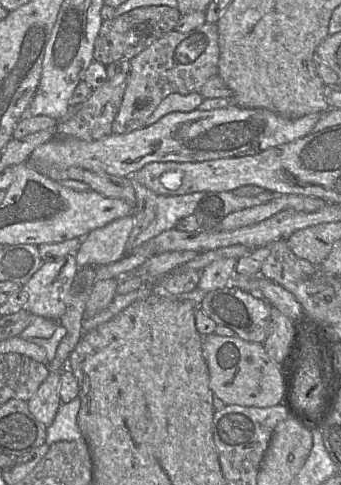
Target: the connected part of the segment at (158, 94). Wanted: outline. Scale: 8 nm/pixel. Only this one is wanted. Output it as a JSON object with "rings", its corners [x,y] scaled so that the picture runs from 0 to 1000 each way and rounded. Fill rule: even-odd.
{"rings":[[[604,45],[545,68],[504,62],[446,89],[425,103],[381,122],[381,144],[372,153],[372,177],[328,256],[328,274],[364,276],[425,262],[431,245],[446,237],[472,208],[496,194],[551,196],[587,188],[604,167],[639,153],[642,93],[636,47]]]}

